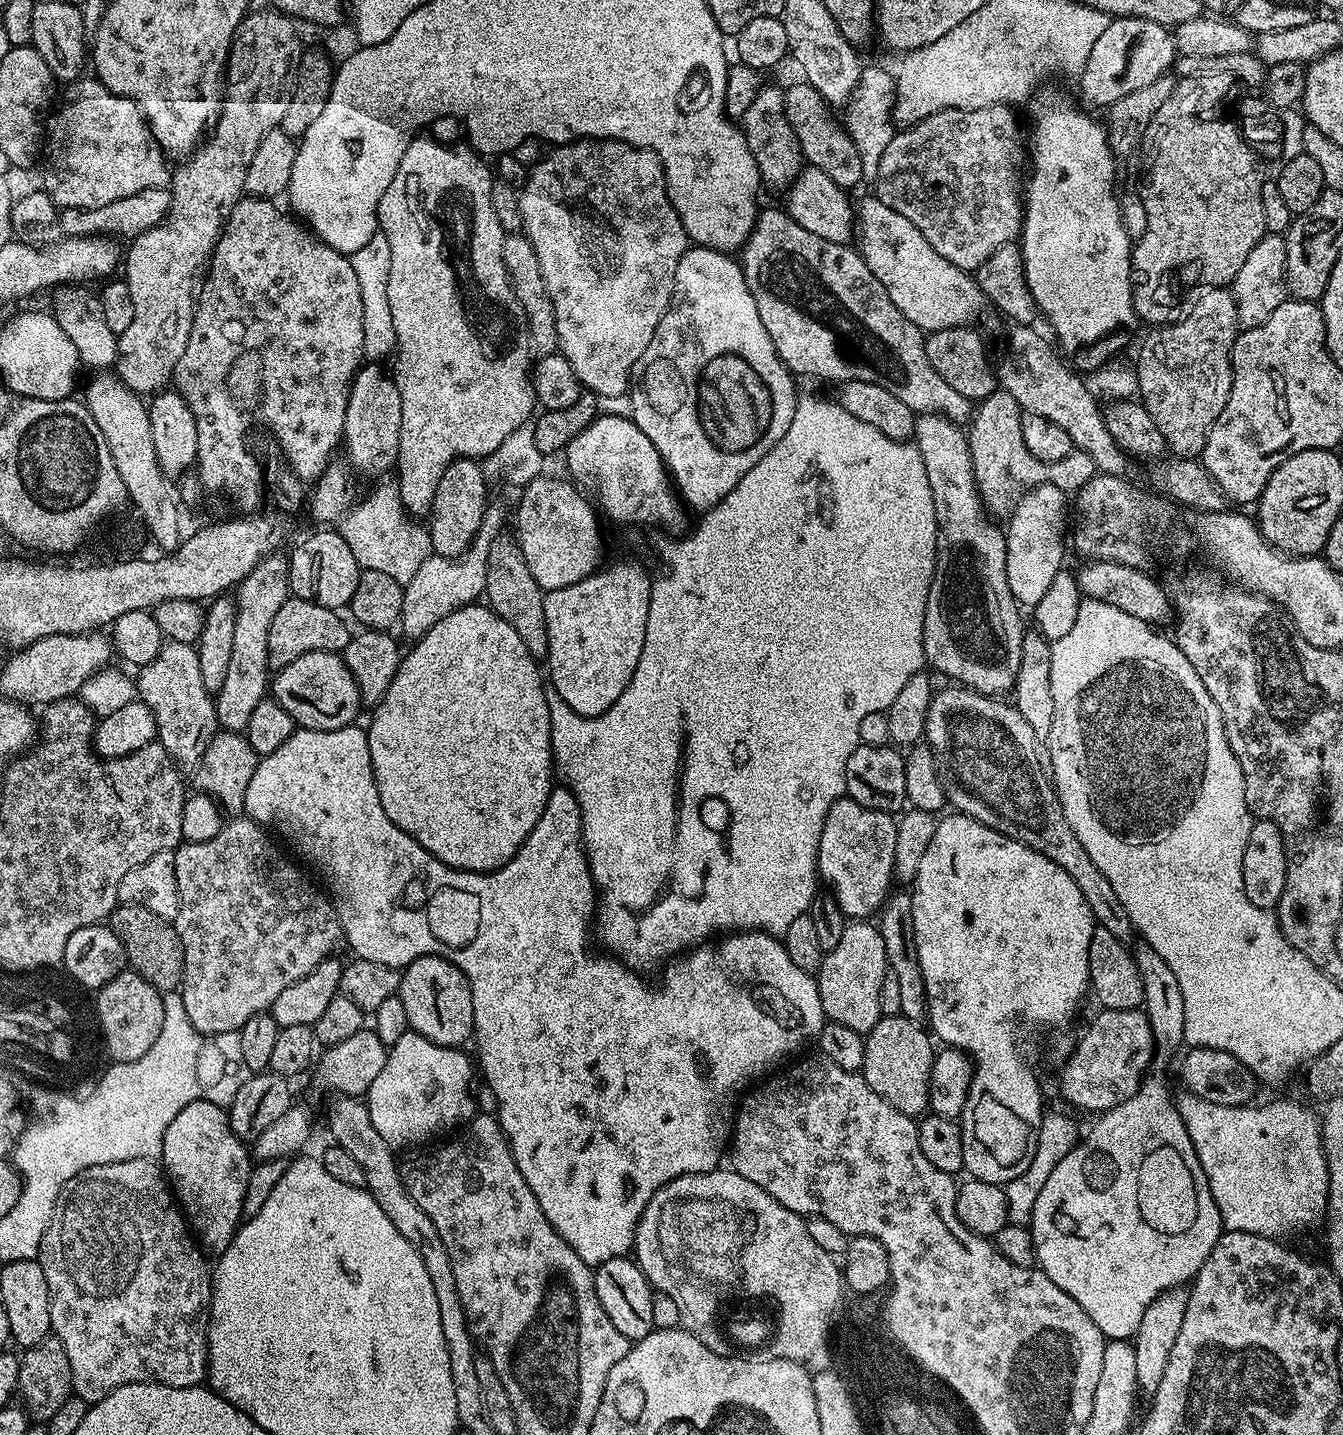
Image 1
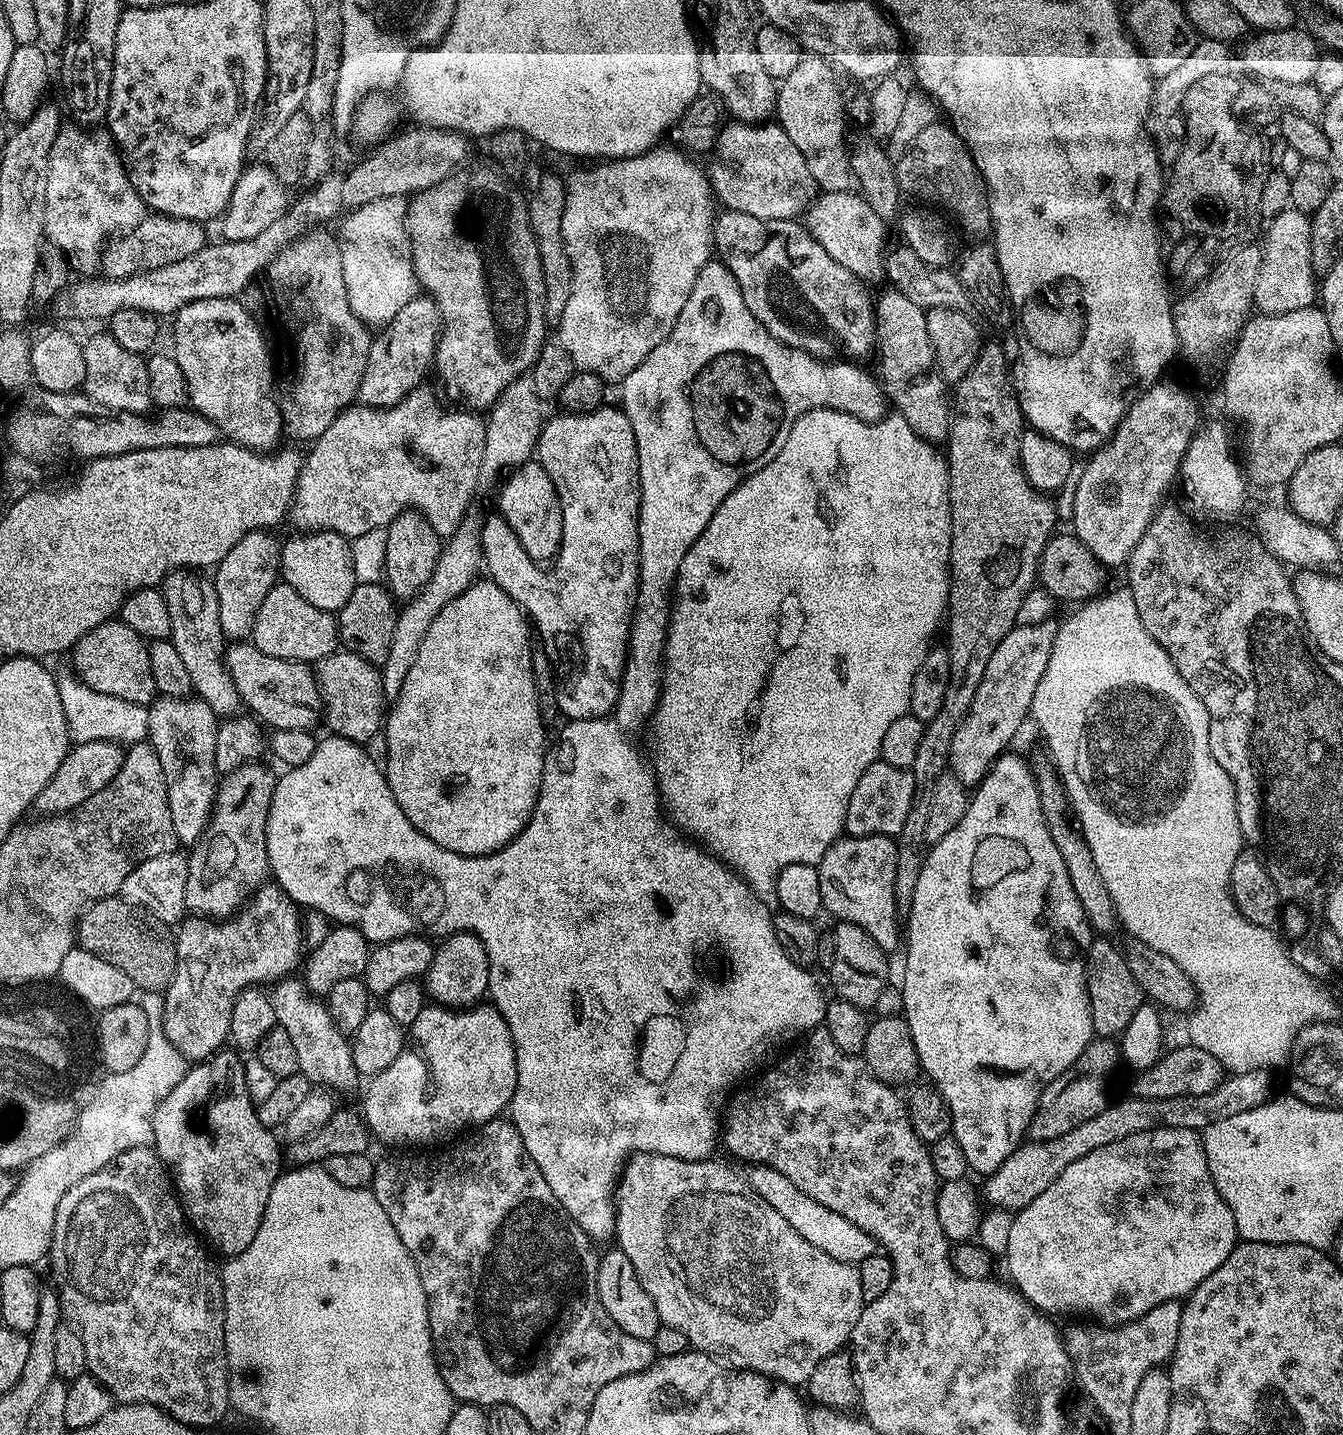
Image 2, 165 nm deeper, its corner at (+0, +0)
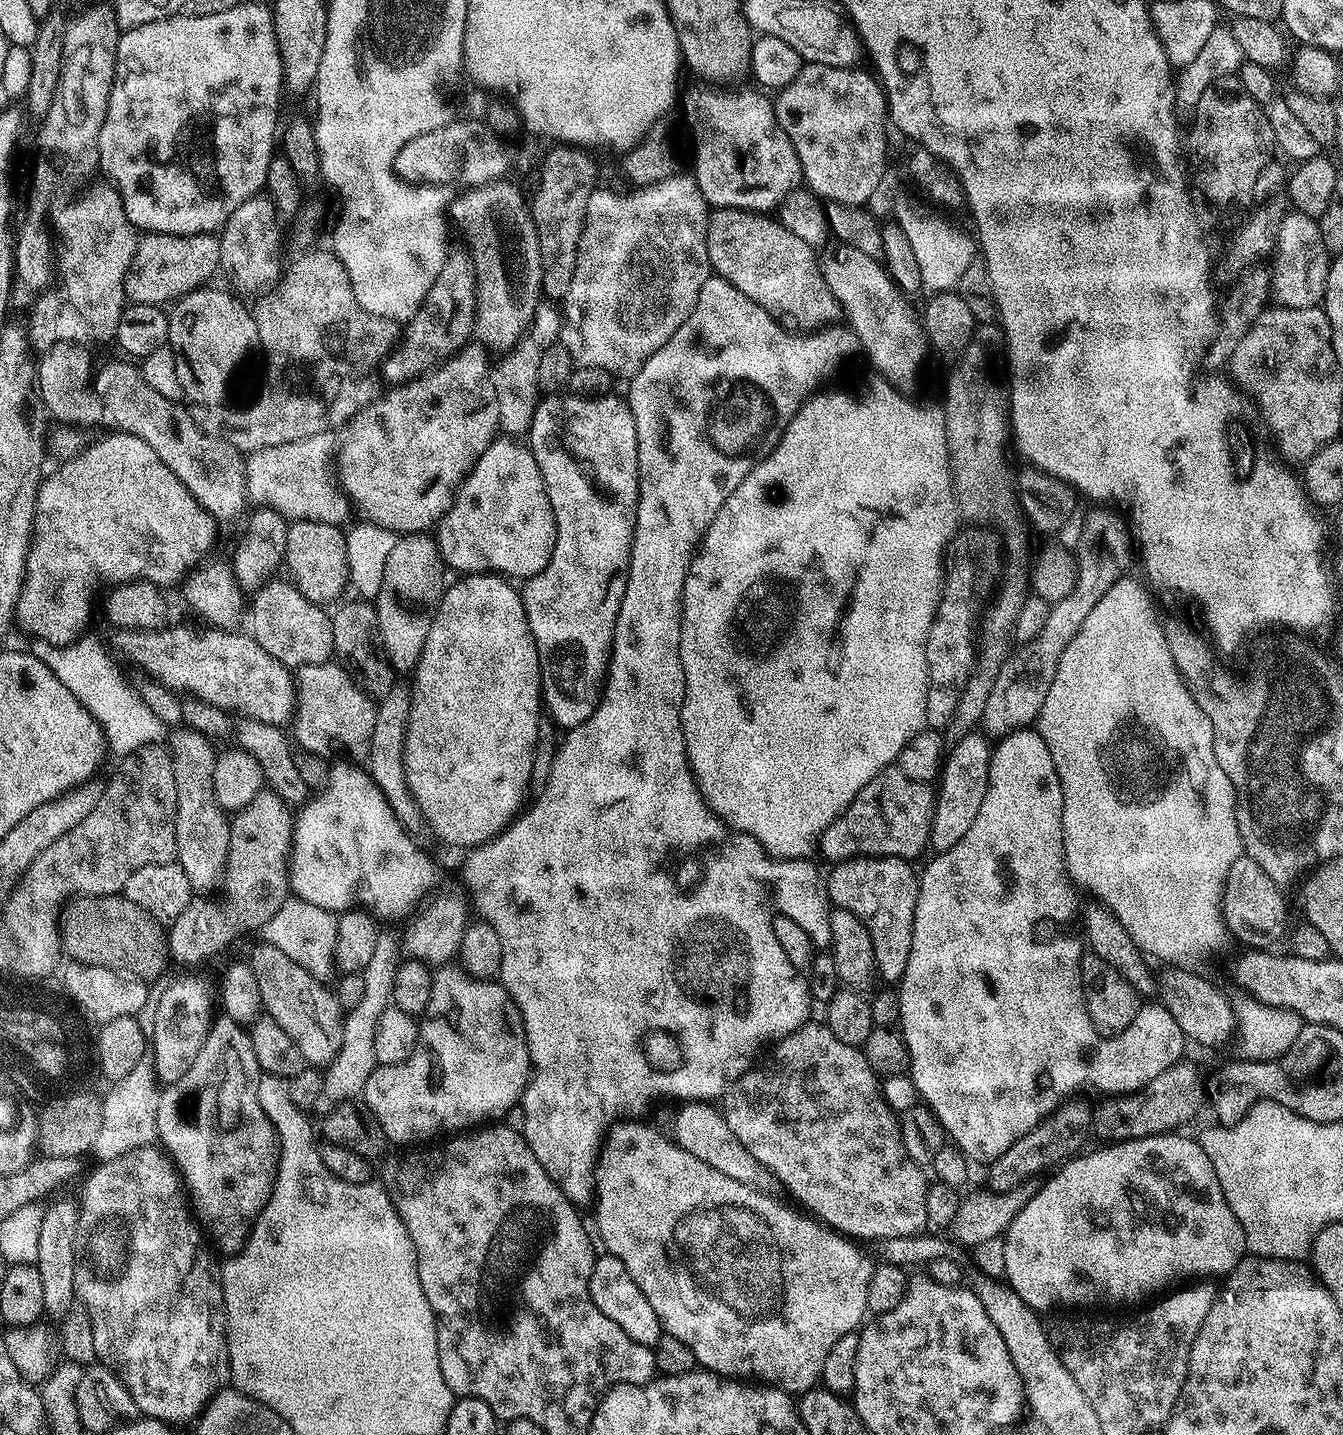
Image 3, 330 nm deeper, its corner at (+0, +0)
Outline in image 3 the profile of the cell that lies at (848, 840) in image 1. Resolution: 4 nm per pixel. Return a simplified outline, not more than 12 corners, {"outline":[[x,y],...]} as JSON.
{"outline":[[859,856],[827,873],[829,901],[866,926],[877,977],[899,985],[920,878]]}

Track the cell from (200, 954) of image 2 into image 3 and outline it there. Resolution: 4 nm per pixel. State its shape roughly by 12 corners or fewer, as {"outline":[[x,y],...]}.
{"outline":[[180,980],[151,1009],[161,1085],[194,1066],[214,1019],[204,980]]}

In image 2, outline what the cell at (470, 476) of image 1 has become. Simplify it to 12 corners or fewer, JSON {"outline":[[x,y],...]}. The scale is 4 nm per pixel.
{"outline":[[417,386],[311,441],[290,518],[384,528],[404,492],[441,538],[478,493],[475,411]]}

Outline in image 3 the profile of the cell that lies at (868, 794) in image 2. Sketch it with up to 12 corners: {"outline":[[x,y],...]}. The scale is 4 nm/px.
{"outline":[[870,778],[820,835],[833,865],[915,861],[932,839],[929,785]]}

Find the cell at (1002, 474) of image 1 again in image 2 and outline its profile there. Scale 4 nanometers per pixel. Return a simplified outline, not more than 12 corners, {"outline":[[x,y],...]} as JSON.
{"outline":[[985,343],[946,441],[942,710],[895,837],[912,910],[930,794],[1057,531],[1020,465],[1010,360]]}

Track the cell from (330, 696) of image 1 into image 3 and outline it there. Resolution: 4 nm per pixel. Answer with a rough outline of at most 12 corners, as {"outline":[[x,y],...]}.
{"outline":[[113,631],[149,681],[284,726],[293,673],[251,635]]}

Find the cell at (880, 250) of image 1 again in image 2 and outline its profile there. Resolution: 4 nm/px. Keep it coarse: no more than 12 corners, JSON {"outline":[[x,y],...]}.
{"outline":[[859,191],[820,192],[806,227],[860,280],[885,275],[886,221]]}

